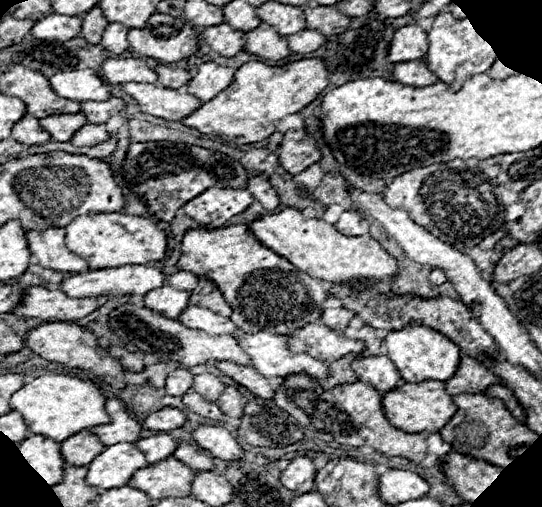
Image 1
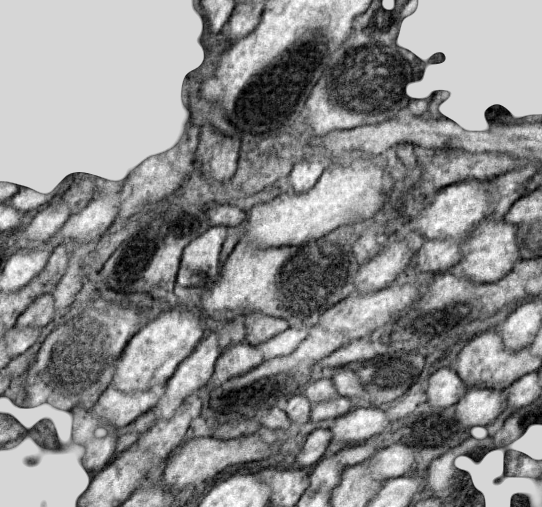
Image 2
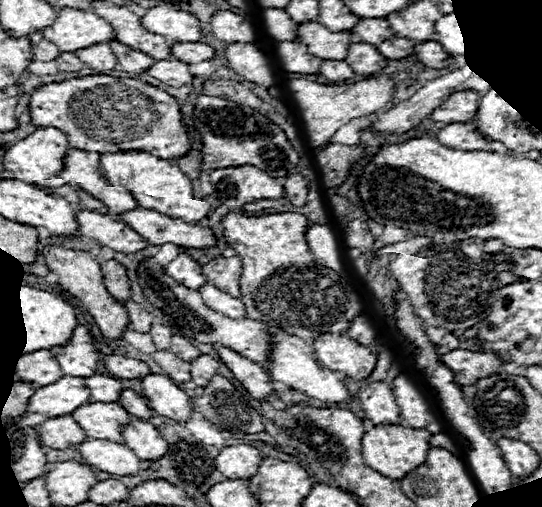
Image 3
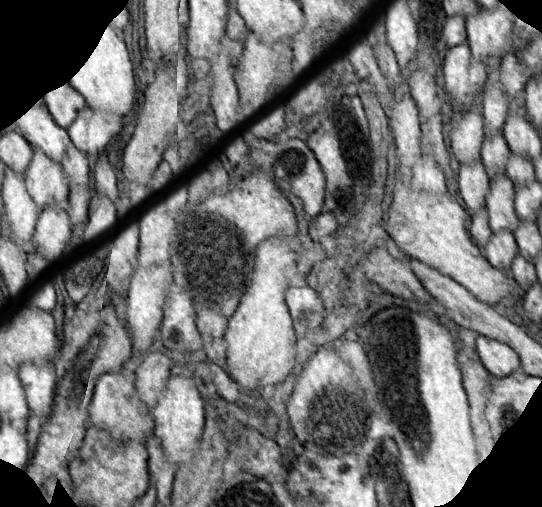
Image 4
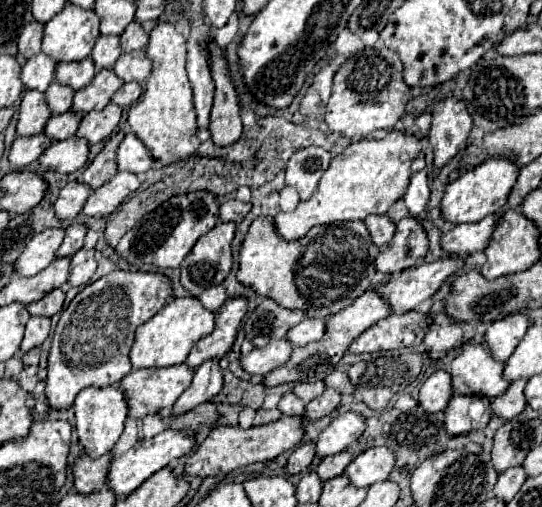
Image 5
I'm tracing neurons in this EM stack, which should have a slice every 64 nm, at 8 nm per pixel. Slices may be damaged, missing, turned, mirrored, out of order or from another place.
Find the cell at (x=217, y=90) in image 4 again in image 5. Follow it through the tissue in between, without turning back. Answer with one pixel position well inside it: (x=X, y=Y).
(x=208, y=380)

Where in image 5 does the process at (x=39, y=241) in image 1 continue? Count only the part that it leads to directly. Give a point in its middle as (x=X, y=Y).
(x=148, y=391)

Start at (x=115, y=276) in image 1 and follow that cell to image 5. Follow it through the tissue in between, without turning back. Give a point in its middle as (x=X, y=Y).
(x=212, y=347)

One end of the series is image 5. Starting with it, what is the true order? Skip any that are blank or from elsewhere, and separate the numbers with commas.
5, 4, 3, 2, 1

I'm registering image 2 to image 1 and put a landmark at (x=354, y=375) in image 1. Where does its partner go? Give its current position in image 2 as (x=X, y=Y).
(x=416, y=278)

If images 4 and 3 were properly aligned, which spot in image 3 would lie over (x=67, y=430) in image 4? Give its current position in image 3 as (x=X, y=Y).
(x=375, y=493)

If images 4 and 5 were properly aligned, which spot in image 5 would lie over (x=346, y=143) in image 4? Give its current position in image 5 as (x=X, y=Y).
(x=152, y=244)

